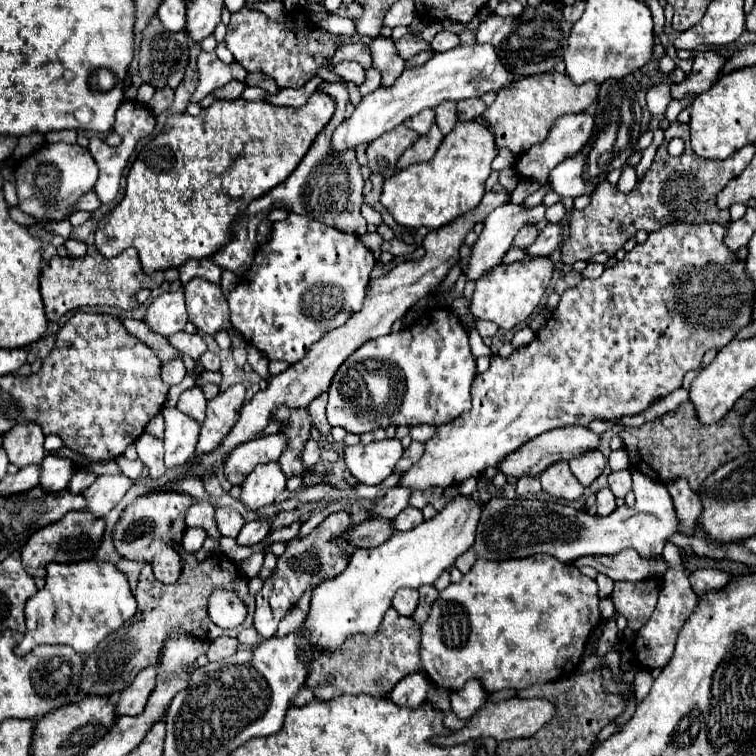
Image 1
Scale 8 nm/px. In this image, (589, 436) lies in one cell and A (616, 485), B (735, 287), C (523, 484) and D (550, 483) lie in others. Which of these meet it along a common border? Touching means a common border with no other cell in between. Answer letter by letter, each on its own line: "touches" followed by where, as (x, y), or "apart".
A: apart
B: touches (541, 434)
C: touches (527, 475)
D: touches (551, 464)

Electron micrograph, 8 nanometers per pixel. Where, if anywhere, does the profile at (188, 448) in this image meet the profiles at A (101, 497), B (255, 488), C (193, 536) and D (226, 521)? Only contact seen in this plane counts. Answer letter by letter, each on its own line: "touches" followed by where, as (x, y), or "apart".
A: apart
B: apart
C: apart
D: apart

